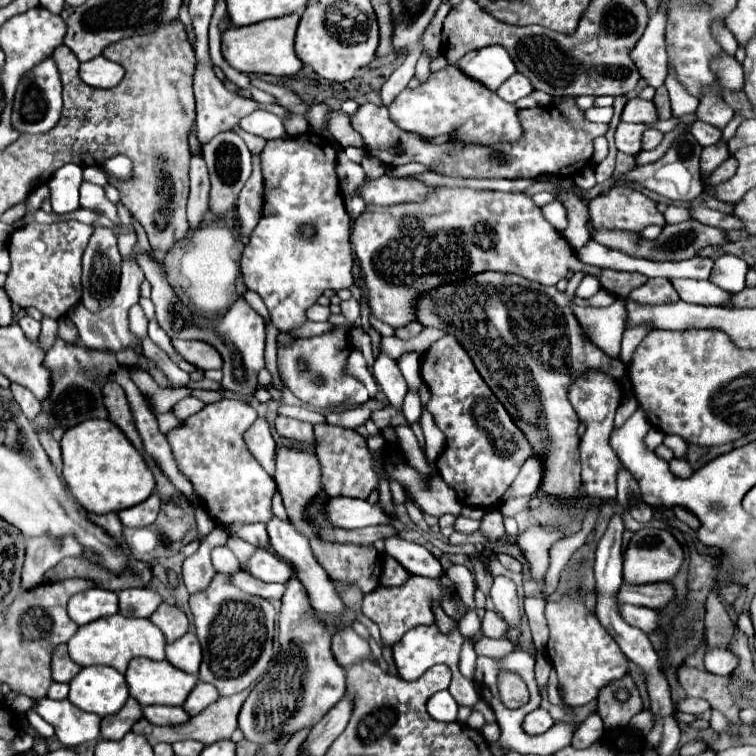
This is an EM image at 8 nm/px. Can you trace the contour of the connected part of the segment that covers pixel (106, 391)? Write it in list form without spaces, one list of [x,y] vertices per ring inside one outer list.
[[[108,382],[104,388],[102,388],[102,394],[104,394],[104,404],[110,412],[110,420],[130,438],[130,442],[142,450],[142,440],[136,432],[136,426],[134,426],[134,420],[132,420],[132,414],[128,410],[128,402],[124,398],[124,390],[116,384],[116,382]]]

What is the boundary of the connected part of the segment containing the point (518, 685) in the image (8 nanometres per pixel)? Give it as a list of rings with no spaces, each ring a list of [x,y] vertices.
[[[500,672],[498,674],[498,690],[500,698],[508,708],[520,708],[530,700],[530,692],[524,680],[514,672]]]

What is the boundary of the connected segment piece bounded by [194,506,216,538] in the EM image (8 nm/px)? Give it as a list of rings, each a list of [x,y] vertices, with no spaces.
[[[194,506],[194,510],[196,510],[196,522],[198,522],[198,532],[200,532],[200,536],[206,538],[214,528],[216,528],[216,522],[208,516],[208,512],[204,510],[204,508],[200,508],[200,506]]]

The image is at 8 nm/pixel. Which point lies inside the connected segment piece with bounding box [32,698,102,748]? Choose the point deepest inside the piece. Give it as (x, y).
(73, 727)

